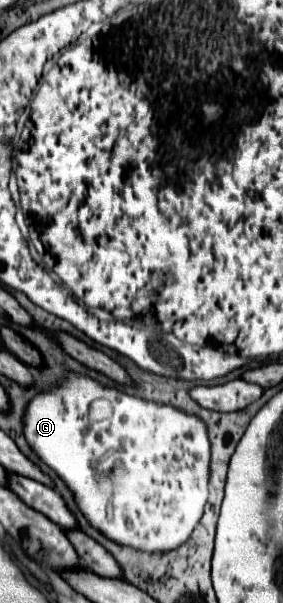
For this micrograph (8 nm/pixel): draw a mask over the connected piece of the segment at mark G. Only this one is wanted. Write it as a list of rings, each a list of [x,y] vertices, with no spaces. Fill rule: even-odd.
[[[65,370],[63,376],[51,384],[51,388],[37,392],[29,400],[23,414],[23,436],[33,452],[57,472],[73,494],[77,494],[77,490],[83,494],[81,500],[77,498],[77,506],[87,522],[119,546],[149,554],[177,550],[191,538],[203,516],[203,504],[207,504],[209,498],[211,440],[207,436],[207,426],[195,414],[183,412],[169,404],[129,396],[87,374]],[[95,398],[111,400],[113,416],[103,422],[95,422],[91,432],[81,434],[81,430],[89,426],[87,408]]]

